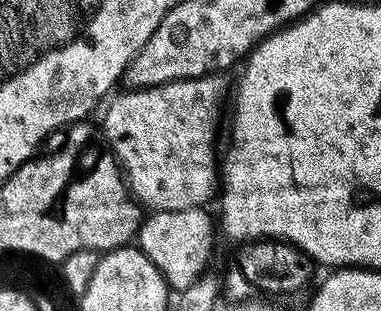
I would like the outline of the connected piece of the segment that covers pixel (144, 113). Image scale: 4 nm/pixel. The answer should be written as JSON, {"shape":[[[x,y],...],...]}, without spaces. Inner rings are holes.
{"shape":[[[215,73],[199,79],[177,79],[139,91],[126,89],[123,95],[115,94],[105,104],[102,127],[100,123],[101,138],[118,160],[130,194],[143,208],[151,212],[192,209],[206,207],[209,199],[215,198],[220,187],[220,155],[217,150],[214,152],[214,142],[218,139],[218,110],[228,99],[226,78],[225,74]]]}

